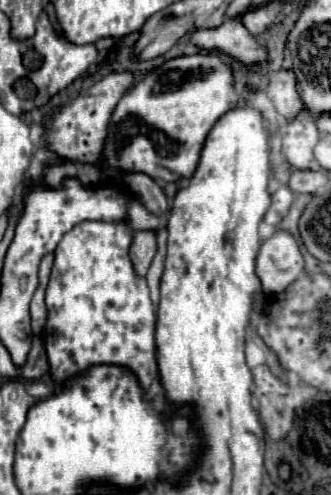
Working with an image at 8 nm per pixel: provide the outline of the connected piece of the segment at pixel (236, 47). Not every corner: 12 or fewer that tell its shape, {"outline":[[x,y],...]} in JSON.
{"outline":[[240,19],[200,29],[192,43],[218,47],[246,65],[266,61],[266,49]]}

